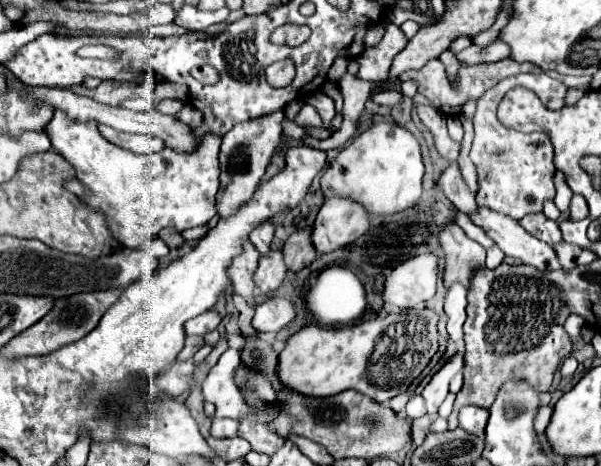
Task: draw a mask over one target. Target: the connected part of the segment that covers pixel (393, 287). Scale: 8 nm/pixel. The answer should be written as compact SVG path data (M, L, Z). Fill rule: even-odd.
M425 253L419 257L411 257L403 263L399 263L391 275L387 275L385 279L385 287L383 287L384 311L388 314L390 305L398 307L398 309L424 309L427 299L431 299L436 292L437 286L437 255L433 253Z

